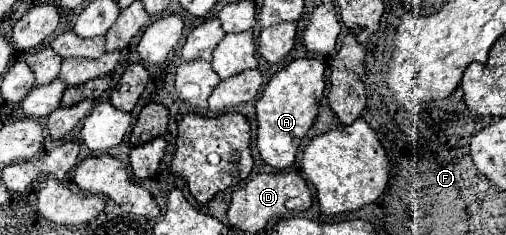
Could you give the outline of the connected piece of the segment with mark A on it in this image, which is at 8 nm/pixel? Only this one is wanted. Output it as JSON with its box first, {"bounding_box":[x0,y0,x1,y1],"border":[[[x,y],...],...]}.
{"bounding_box":[255,58,325,170],"border":[[[301,58],[301,60],[293,60],[287,68],[279,70],[269,84],[263,90],[263,96],[259,98],[259,102],[255,104],[257,110],[257,148],[259,154],[263,158],[265,164],[277,168],[277,170],[285,170],[295,162],[295,154],[297,148],[301,144],[301,140],[305,138],[305,134],[309,132],[309,128],[315,122],[317,116],[317,108],[319,108],[319,100],[323,96],[323,88],[325,88],[325,64],[315,60],[315,58]]]}

